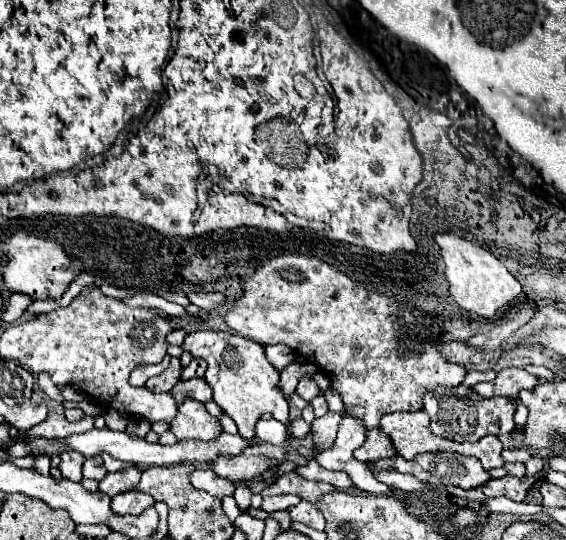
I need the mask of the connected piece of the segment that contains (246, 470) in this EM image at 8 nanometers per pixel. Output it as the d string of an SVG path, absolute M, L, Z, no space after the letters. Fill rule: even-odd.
M249 446L239 456L233 458L215 458L211 468L215 474L229 480L249 480L267 470L267 458L271 458L263 446Z

